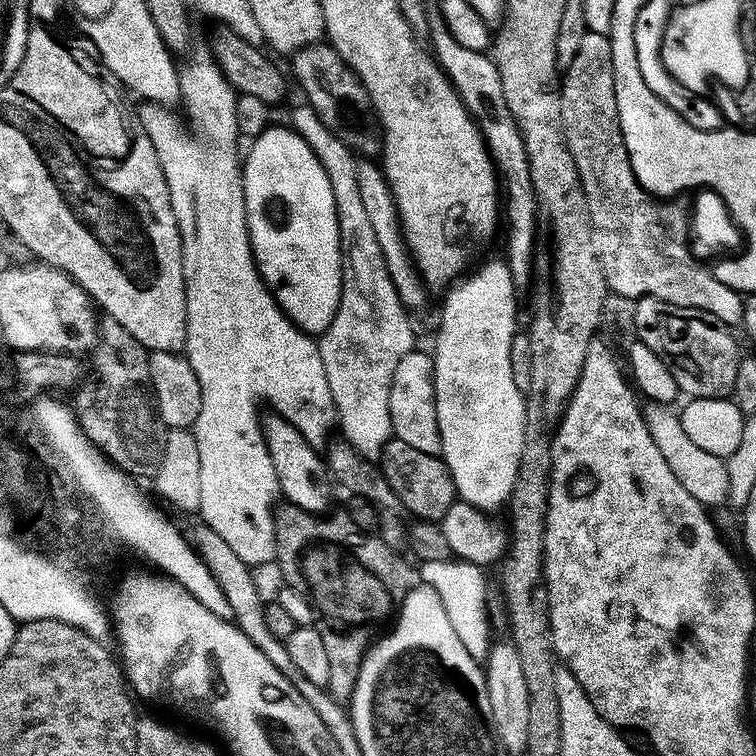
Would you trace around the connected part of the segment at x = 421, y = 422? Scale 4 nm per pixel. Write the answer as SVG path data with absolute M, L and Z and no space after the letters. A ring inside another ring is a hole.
M413 350L406 354L394 370L389 386L389 412L395 439L414 446L414 450L439 453L440 423L435 416L435 390L432 385L433 361L426 351Z

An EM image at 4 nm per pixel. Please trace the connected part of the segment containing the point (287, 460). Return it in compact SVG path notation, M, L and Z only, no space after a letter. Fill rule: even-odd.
M283 415L272 416L268 421L263 421L262 431L266 450L270 462L274 462L274 474L280 483L279 495L287 503L301 508L307 512L324 514L328 508L328 484L326 478L326 464L321 453L306 442L304 435L295 425L288 422Z

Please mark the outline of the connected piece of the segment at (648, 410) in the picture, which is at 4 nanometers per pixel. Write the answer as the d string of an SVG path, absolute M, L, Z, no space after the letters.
M653 402L643 405L644 421L650 430L650 438L654 438L654 446L658 446L662 458L666 458L666 466L670 466L674 478L678 478L678 482L682 482L682 486L686 486L688 493L694 494L694 498L698 498L700 504L727 505L730 490L727 463L717 453L709 450L705 445L694 442L694 438L686 434L681 413L675 412L674 409L676 408Z

